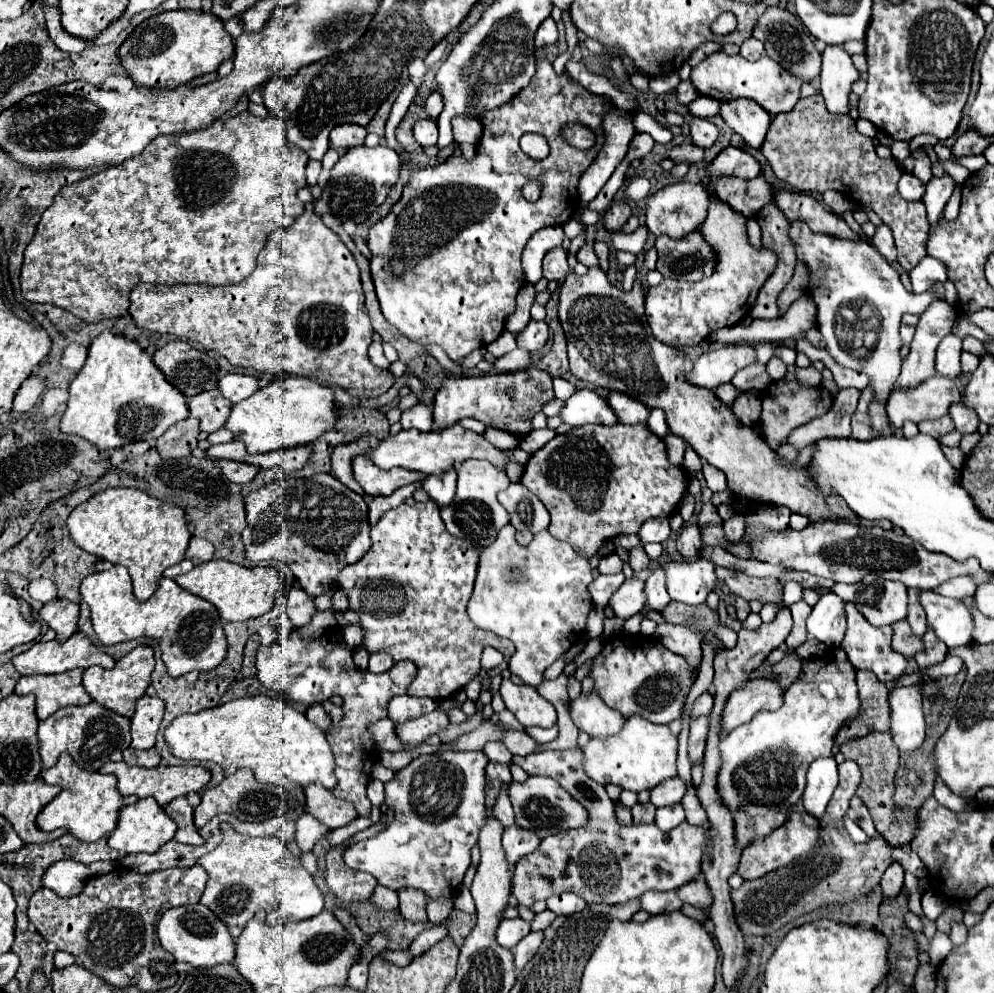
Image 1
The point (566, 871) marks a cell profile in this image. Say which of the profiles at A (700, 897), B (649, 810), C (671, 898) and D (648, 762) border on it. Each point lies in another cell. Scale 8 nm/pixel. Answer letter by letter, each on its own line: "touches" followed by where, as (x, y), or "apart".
A: touches (689, 882)
B: touches (643, 823)
C: touches (656, 890)
D: touches (587, 774)

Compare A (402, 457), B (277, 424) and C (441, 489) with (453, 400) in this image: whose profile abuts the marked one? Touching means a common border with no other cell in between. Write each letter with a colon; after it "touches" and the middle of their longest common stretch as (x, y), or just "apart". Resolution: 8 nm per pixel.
A: touches (444, 427)
B: apart
C: apart

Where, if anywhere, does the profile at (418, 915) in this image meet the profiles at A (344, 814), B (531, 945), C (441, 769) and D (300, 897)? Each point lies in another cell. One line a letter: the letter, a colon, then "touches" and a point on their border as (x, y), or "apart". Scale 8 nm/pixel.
A: apart
B: apart
C: touches (416, 890)
D: apart

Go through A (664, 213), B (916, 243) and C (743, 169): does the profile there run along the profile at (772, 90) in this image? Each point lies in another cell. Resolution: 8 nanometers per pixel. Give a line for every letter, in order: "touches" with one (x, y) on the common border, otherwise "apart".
A: apart
B: touches (788, 111)
C: apart

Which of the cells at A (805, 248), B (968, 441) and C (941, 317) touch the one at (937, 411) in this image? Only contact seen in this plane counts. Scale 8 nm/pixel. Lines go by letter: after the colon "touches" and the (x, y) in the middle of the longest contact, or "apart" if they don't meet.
A: touches (885, 411)
B: apart
C: touches (915, 387)

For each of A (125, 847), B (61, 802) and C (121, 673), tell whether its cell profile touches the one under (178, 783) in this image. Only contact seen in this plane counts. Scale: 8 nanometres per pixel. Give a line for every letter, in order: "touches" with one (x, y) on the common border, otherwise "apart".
A: touches (154, 798)
B: touches (117, 786)
C: apart

